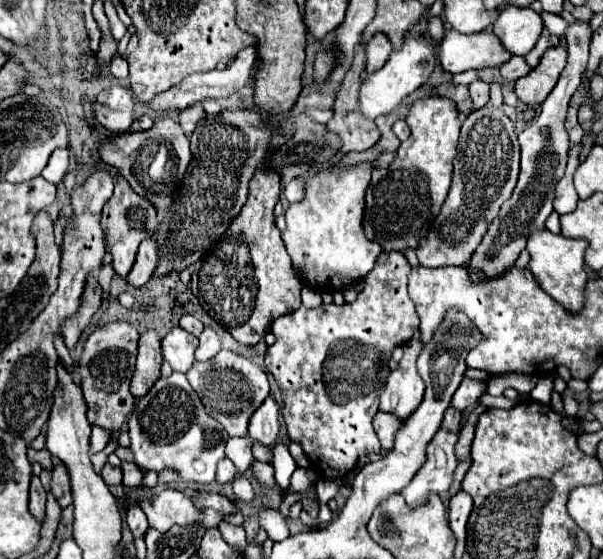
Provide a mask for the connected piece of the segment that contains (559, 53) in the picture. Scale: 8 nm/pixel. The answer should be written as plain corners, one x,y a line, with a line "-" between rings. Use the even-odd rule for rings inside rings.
550,48
528,76
516,80
514,92
524,106
536,108
546,100
566,66
566,56
564,48

